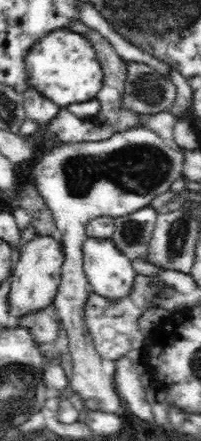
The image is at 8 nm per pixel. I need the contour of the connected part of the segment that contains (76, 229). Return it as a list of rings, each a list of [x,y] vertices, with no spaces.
[[[135,127],[116,133],[108,139],[60,144],[31,166],[31,175],[35,181],[35,189],[44,198],[46,205],[51,208],[52,221],[56,224],[59,247],[62,250],[60,281],[53,305],[68,336],[68,349],[74,367],[72,376],[68,380],[72,389],[80,395],[83,404],[90,411],[102,410],[120,414],[121,399],[116,393],[115,378],[102,368],[103,357],[98,353],[89,325],[86,324],[86,306],[89,304],[92,291],[83,268],[84,245],[89,238],[85,229],[90,221],[97,220],[98,217],[124,217],[150,206],[156,195],[166,193],[172,181],[182,178],[182,155],[166,145],[154,131],[146,127]]]

